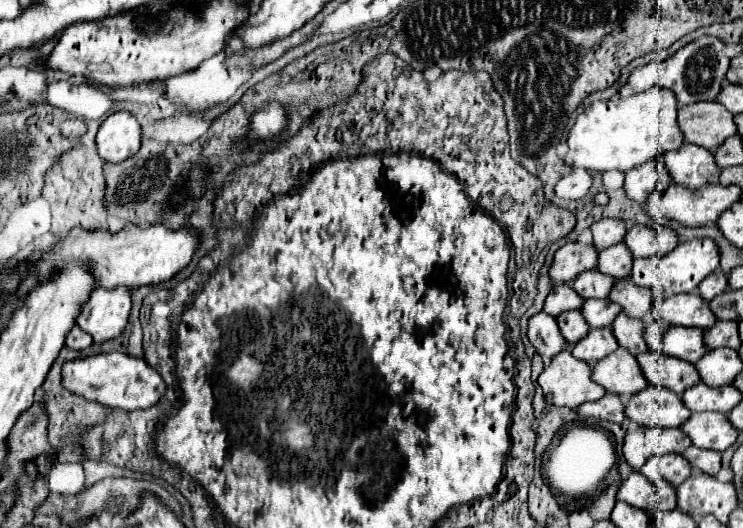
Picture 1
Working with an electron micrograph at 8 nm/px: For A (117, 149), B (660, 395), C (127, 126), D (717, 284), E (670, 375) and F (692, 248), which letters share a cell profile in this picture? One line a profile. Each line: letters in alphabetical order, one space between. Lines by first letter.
A C
B
D
E
F

